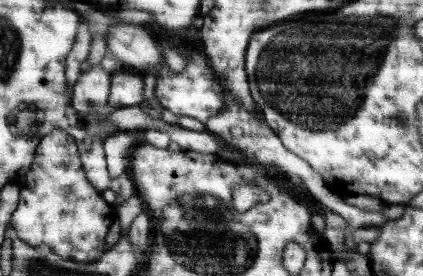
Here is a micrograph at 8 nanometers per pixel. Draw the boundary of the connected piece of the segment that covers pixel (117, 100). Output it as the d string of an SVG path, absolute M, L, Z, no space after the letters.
M118 67L111 73L109 85L111 88L109 88L107 104L111 109L121 110L139 105L145 100L143 75L135 75L127 71L126 67Z

